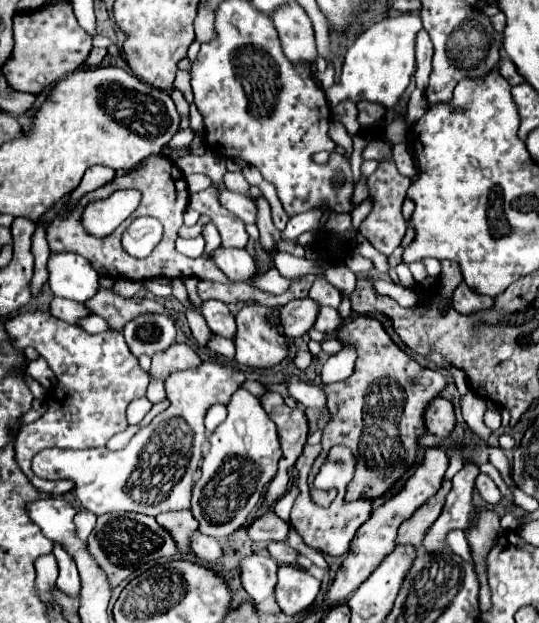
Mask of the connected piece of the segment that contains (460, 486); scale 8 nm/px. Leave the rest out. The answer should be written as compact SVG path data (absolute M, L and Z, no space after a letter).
M468 459L466 465L452 477L452 491L446 497L442 515L430 527L424 539L426 553L442 553L446 551L446 535L454 529L468 531L478 519L478 507L474 503L474 481L478 477L478 465Z

